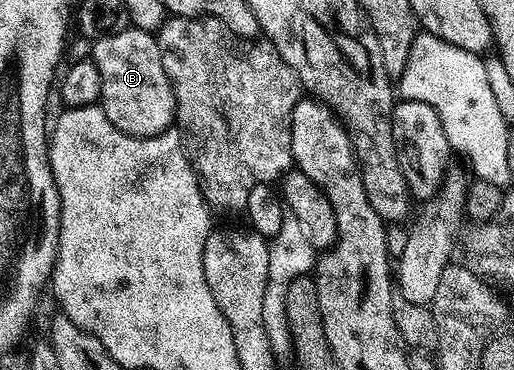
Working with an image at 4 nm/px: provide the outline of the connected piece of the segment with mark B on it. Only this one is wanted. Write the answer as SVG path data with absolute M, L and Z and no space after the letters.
M132 25L113 37L94 40L92 47L89 55L101 73L101 106L109 121L138 139L152 139L168 130L175 123L175 94L161 65L158 38Z

